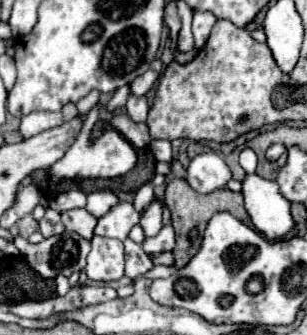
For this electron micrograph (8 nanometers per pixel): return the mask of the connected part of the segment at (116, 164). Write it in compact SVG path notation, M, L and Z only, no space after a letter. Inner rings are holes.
M98 102L91 109L85 123L83 123L83 129L79 131L79 137L75 139L75 143L67 149L67 153L53 167L47 169L49 181L53 181L53 183L59 183L59 181L71 181L71 183L75 183L75 181L85 181L85 179L113 179L113 177L125 175L125 173L129 173L133 169L133 165L137 161L135 149L133 149L133 145L119 131L111 129L111 131L105 131L97 139L91 137L92 130L99 120L102 108L102 104Z

